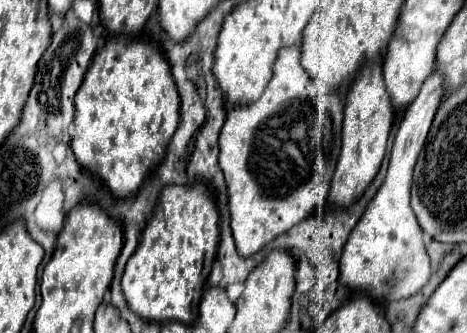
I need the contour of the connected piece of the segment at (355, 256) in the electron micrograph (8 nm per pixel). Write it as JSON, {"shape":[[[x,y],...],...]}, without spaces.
{"shape":[[[434,72],[424,84],[420,94],[408,106],[404,120],[394,138],[388,174],[376,196],[366,206],[360,222],[352,230],[342,258],[340,258],[340,284],[364,290],[378,302],[392,302],[416,294],[430,276],[430,260],[426,256],[422,230],[410,208],[410,184],[416,158],[426,142],[432,118],[444,98],[444,78]]]}

